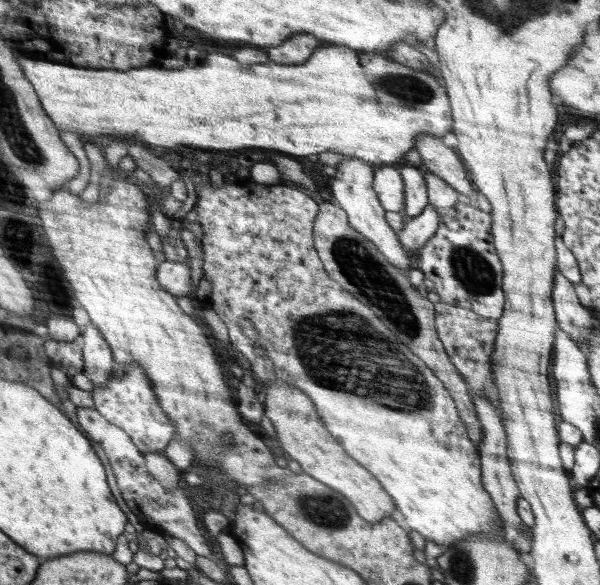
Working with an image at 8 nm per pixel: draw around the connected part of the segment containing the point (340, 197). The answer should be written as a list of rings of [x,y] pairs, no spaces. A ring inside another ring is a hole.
[[[349,158],[339,163],[336,167],[336,174],[330,179],[331,193],[335,203],[348,211],[348,222],[356,228],[366,240],[376,244],[380,252],[395,266],[405,271],[411,263],[407,257],[407,251],[400,241],[397,241],[395,231],[387,225],[385,221],[385,208],[381,207],[380,199],[377,199],[377,193],[371,187],[373,181],[373,167],[367,165],[367,162],[357,158]]]

